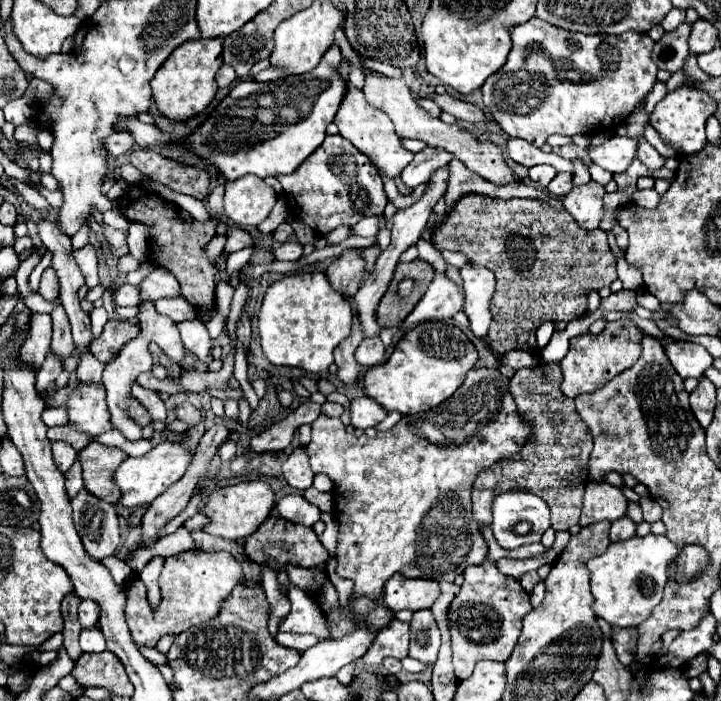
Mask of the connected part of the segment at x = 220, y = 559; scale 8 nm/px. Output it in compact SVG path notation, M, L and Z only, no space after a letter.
M189 551L189 553L165 557L165 567L159 575L159 587L163 599L161 605L157 607L157 613L147 603L143 581L135 577L129 579L127 583L125 615L135 643L155 647L159 637L165 633L183 633L195 625L203 625L215 619L221 613L223 601L231 595L231 591L237 585L243 583L245 583L245 575L241 563L227 551L217 551L217 553Z

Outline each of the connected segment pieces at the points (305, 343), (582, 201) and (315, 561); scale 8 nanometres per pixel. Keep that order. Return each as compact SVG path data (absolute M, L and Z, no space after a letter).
M295 273L271 283L259 315L259 339L273 365L299 367L307 373L325 373L333 363L333 349L351 333L353 299L335 291L325 273Z
M589 181L581 187L573 187L565 197L563 205L573 215L573 219L581 229L589 229L595 227L595 219L605 217L603 197L605 197L605 187L595 181Z
M269 517L251 537L245 541L245 553L249 555L251 561L255 563L267 563L275 571L285 569L287 563L299 565L299 567L321 567L329 559L329 551L321 545L317 533L311 527L299 527L295 523L287 523L285 519L279 517Z

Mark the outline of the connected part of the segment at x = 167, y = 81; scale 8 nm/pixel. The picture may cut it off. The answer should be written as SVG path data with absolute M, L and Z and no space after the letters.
M195 39L179 45L151 81L157 109L169 119L189 119L203 111L217 93L215 73L221 65L221 39Z

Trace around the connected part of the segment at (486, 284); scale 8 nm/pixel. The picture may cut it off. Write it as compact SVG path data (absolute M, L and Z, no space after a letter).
M463 265L461 279L463 279L463 293L465 293L463 311L471 321L471 331L475 333L475 337L485 339L491 325L489 299L495 291L493 271L487 267Z

